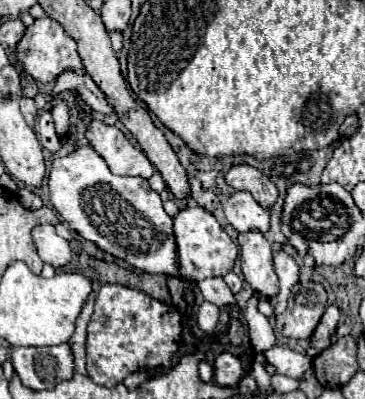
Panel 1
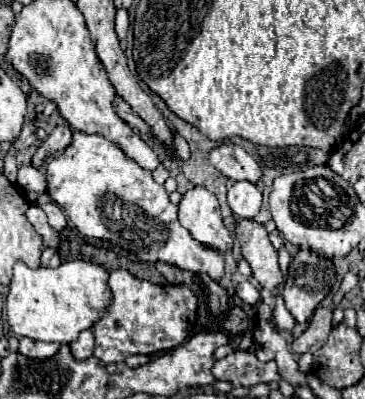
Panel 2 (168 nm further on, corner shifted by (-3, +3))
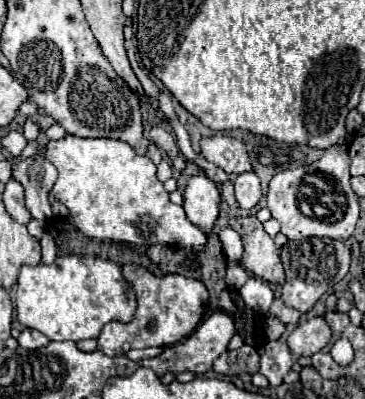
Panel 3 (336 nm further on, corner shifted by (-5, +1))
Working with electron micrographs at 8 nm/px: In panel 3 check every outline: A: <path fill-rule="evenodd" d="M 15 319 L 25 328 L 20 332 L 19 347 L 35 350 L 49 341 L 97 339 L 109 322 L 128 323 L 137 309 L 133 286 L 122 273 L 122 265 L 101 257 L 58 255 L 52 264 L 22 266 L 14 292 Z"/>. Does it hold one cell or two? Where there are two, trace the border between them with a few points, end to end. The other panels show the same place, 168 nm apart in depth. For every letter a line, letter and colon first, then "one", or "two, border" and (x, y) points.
A: two, border (25, 327), (41, 331), (50, 340)

